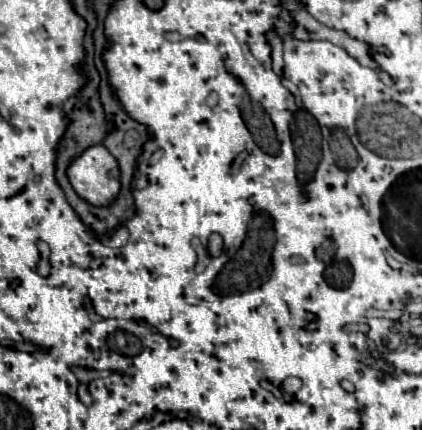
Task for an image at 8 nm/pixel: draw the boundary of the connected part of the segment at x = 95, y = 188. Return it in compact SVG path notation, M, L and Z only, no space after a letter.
M103 145L89 147L71 163L67 175L77 195L95 207L111 205L121 189L117 159Z

